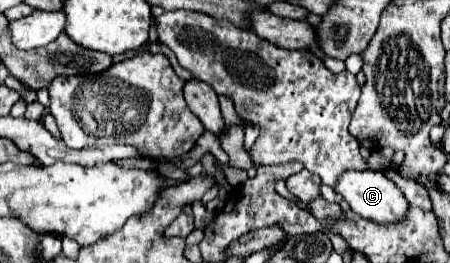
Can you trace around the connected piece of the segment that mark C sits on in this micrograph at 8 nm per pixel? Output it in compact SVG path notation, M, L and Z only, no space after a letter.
M346 171L338 179L338 185L334 185L334 191L344 197L344 201L350 205L354 213L366 219L374 219L378 223L396 223L398 219L406 217L408 201L402 195L402 191L390 181L386 175L378 171Z

